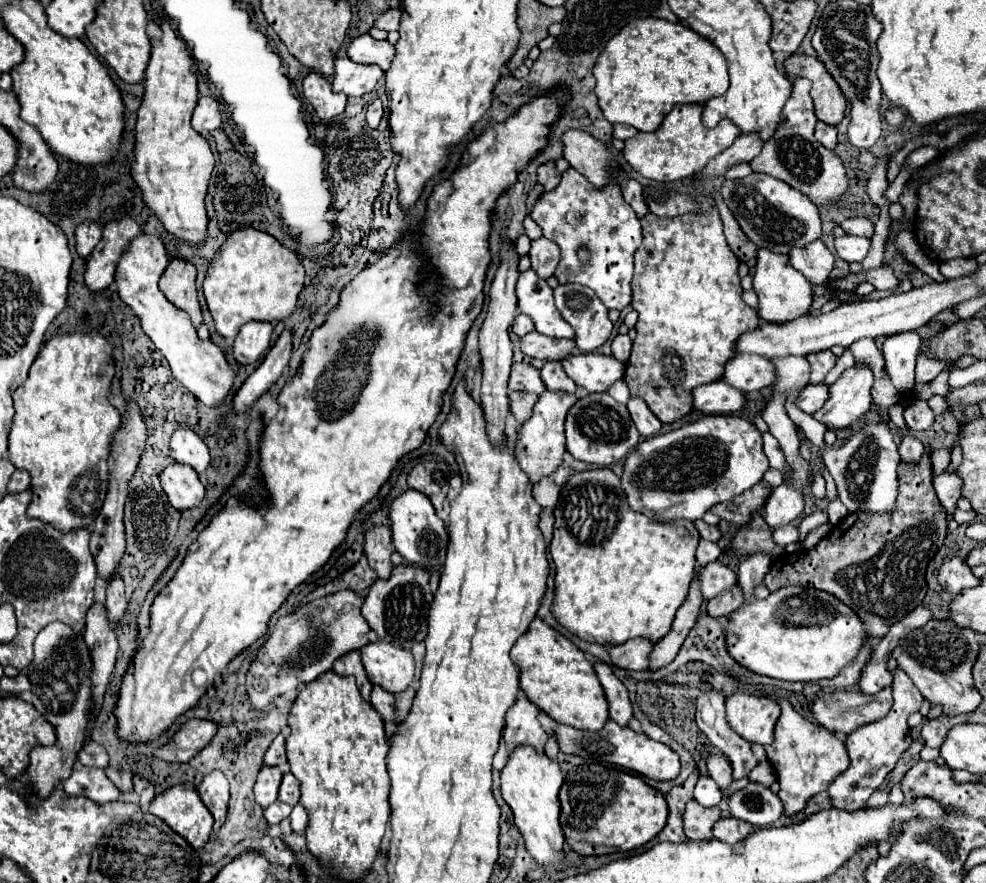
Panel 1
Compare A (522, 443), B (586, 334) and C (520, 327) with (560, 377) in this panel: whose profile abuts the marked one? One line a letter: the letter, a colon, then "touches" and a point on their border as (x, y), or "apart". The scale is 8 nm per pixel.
A: touches (562, 390)
B: apart
C: apart

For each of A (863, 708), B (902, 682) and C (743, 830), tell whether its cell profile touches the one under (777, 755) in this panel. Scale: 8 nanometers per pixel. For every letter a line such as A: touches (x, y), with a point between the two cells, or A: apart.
A: touches (825, 727)
B: touches (845, 769)
C: apart

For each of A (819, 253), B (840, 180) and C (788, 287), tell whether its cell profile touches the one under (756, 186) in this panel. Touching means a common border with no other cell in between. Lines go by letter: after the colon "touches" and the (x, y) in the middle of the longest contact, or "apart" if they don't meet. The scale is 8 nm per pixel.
A: touches (803, 245)
B: touches (788, 185)
C: touches (773, 251)

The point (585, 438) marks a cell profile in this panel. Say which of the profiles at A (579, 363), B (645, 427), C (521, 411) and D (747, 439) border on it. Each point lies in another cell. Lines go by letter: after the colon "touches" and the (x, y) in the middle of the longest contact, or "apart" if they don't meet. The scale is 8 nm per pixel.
A: touches (595, 392)
B: touches (633, 422)
C: apart
D: touches (630, 451)

